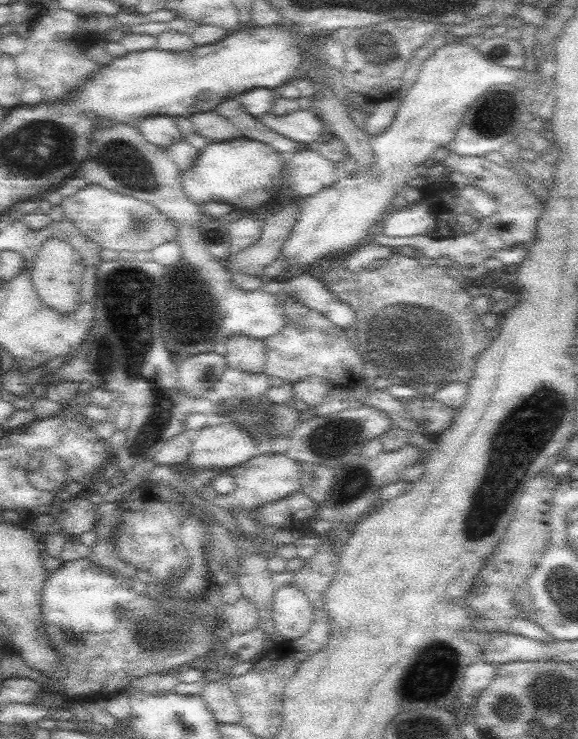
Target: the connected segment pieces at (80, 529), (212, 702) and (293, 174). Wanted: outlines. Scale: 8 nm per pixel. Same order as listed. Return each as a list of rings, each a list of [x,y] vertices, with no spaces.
[[[86,494],[72,496],[70,500],[57,501],[62,504],[56,521],[60,524],[63,534],[80,536],[92,531],[98,517],[97,505],[92,503]]]
[[[231,675],[225,680],[219,681],[206,681],[205,686],[203,687],[203,691],[201,692],[201,696],[204,699],[204,702],[212,708],[212,712],[214,712],[214,720],[220,723],[242,723],[242,714],[240,714],[240,706],[238,706],[238,702],[236,702],[236,698],[229,687],[229,679]]]
[[[241,136],[221,143],[209,142],[198,153],[196,163],[180,173],[179,180],[183,192],[196,204],[214,201],[248,209],[264,206],[275,196],[282,202],[288,193],[299,199],[315,195],[343,175],[340,166],[316,150],[302,150],[286,157],[269,144]]]

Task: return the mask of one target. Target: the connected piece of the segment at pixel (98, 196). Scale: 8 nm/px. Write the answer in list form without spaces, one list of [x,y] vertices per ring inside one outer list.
[[[87,185],[84,190],[64,197],[61,202],[65,216],[84,232],[88,240],[94,240],[108,250],[128,250],[128,252],[147,252],[178,236],[177,224],[166,216],[157,206],[134,196],[111,192],[101,185]]]

